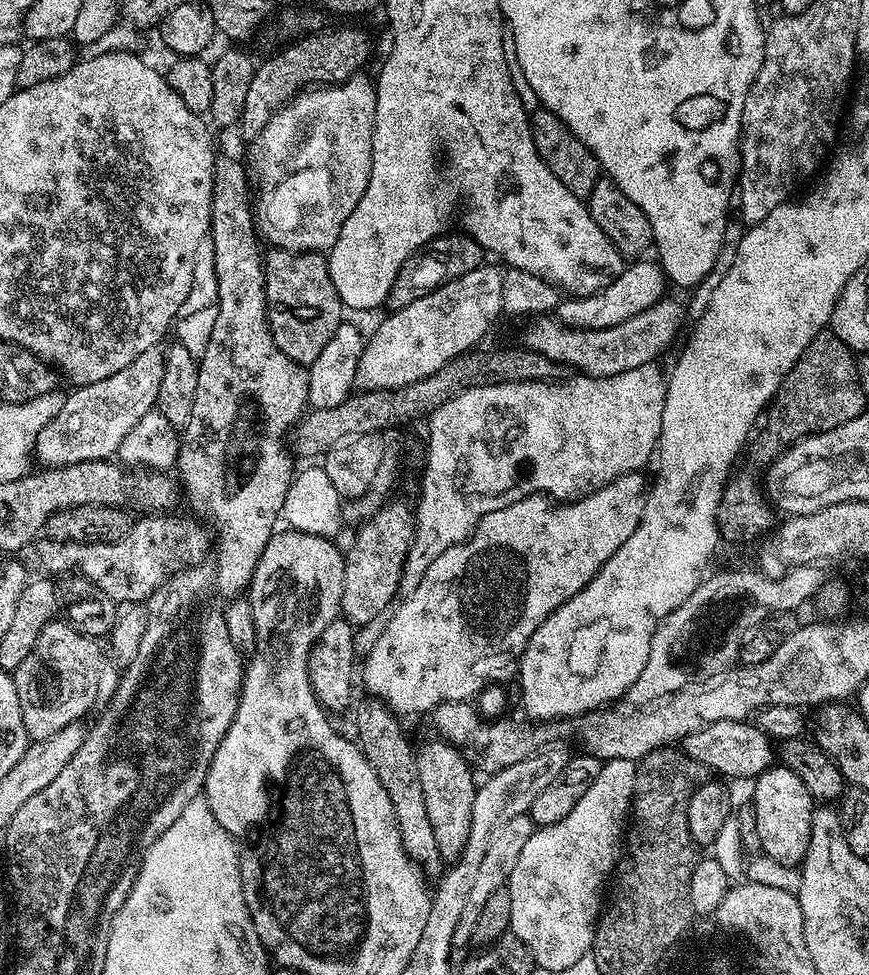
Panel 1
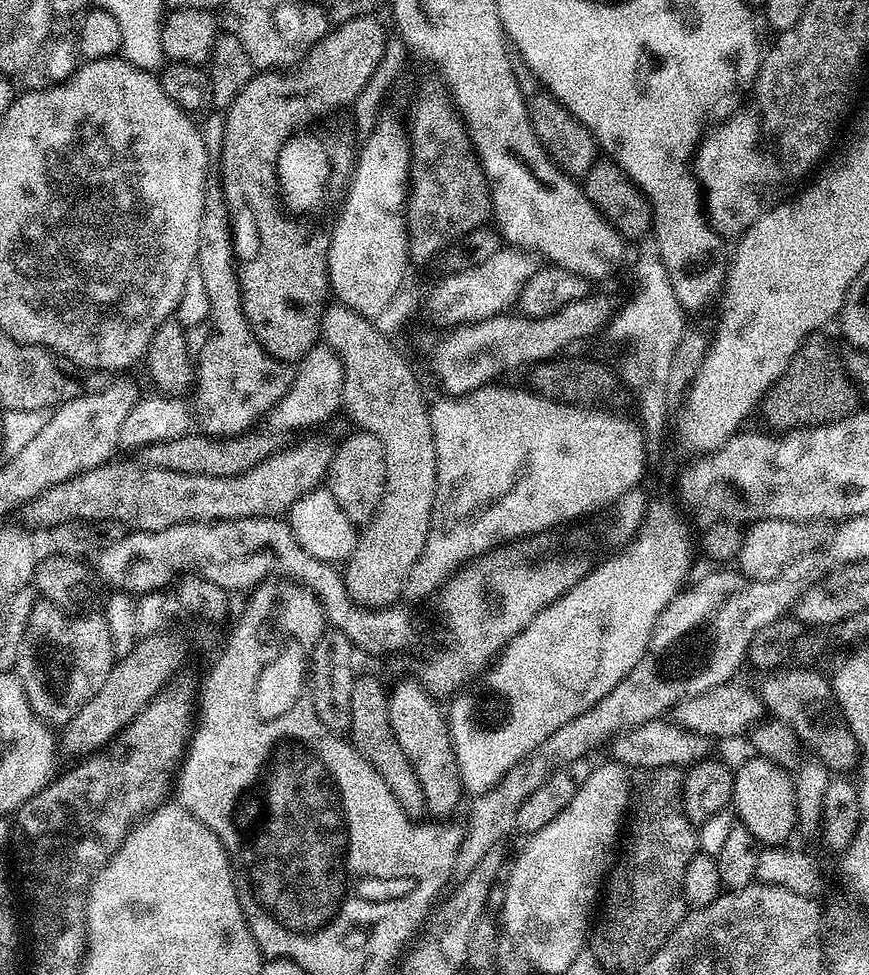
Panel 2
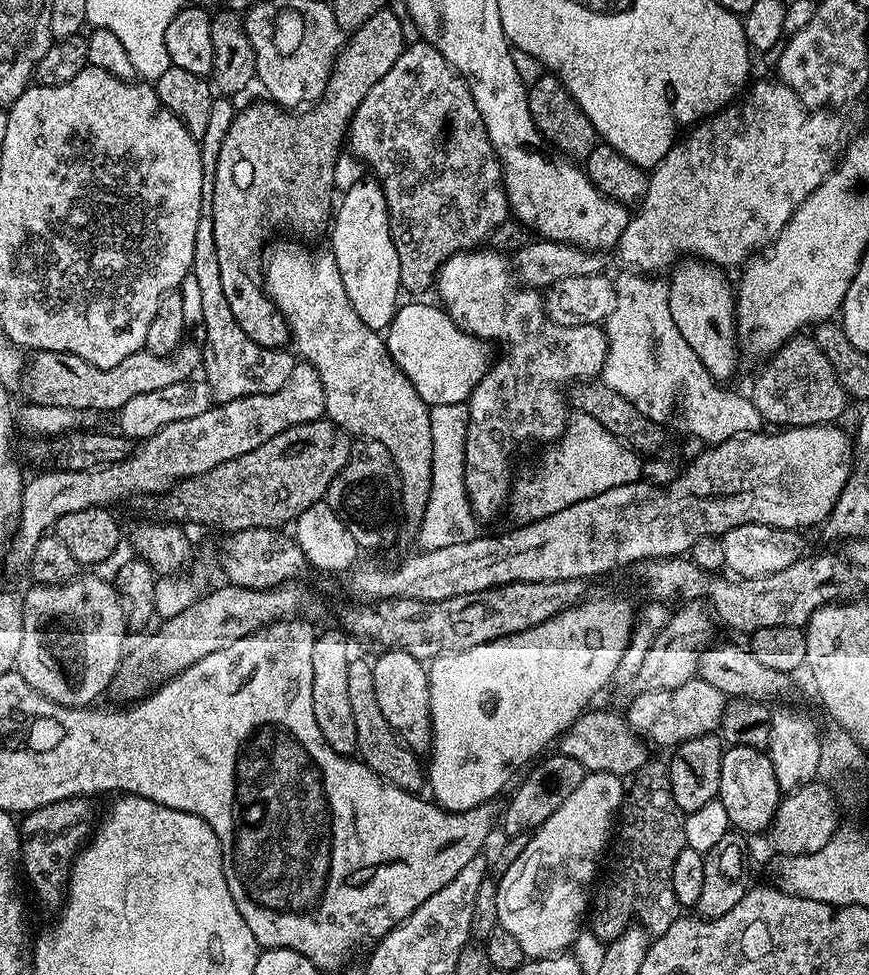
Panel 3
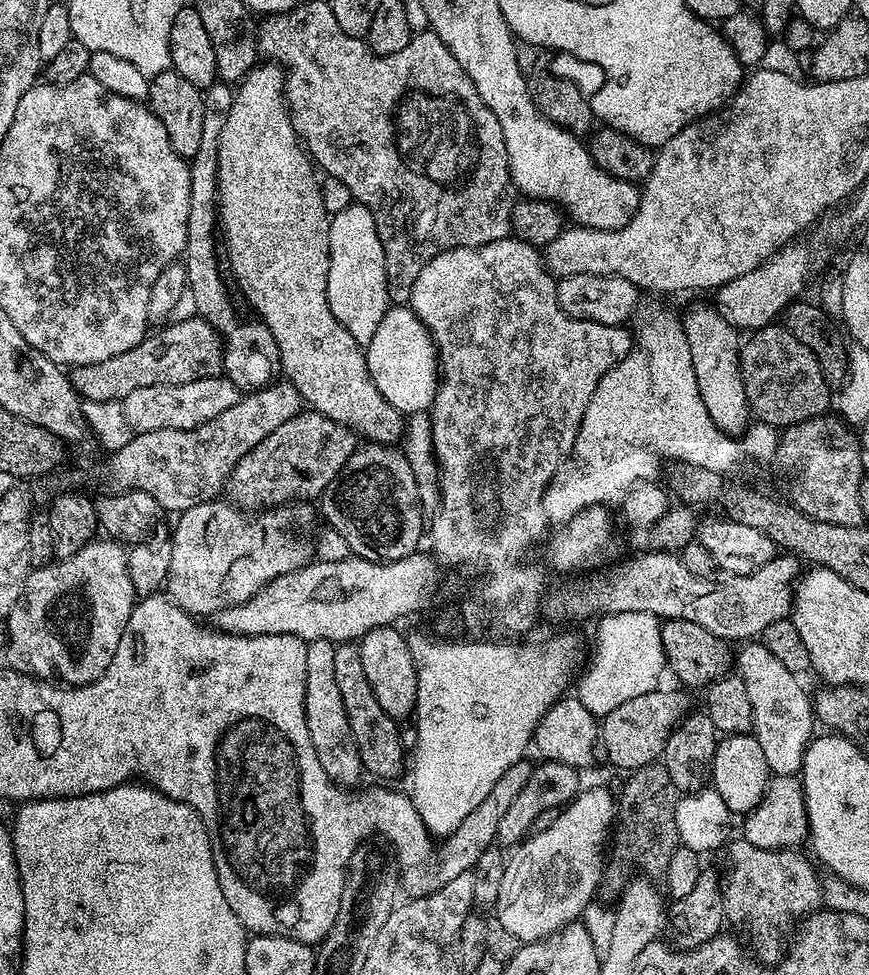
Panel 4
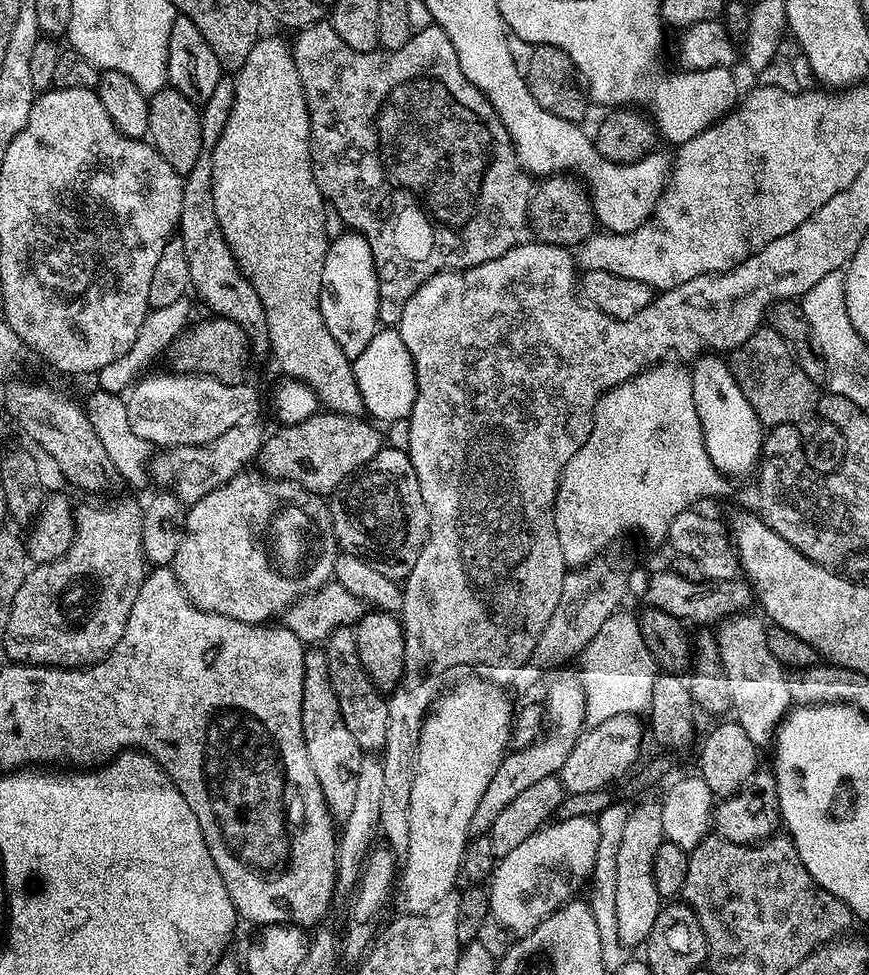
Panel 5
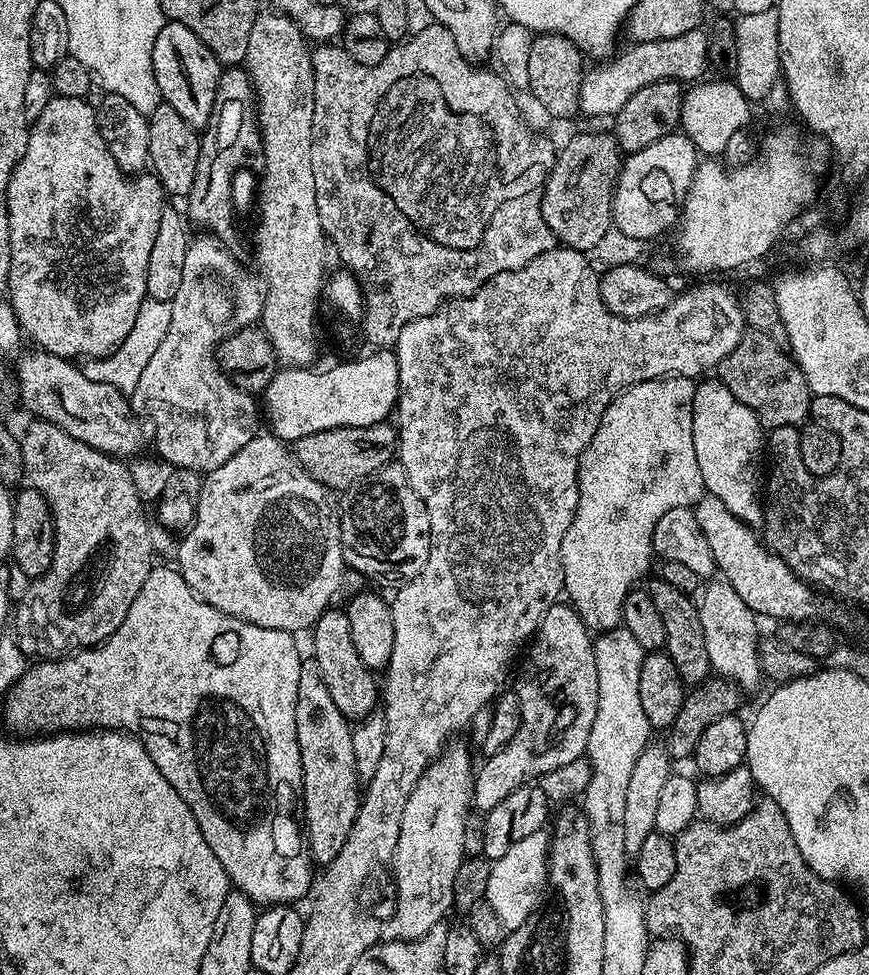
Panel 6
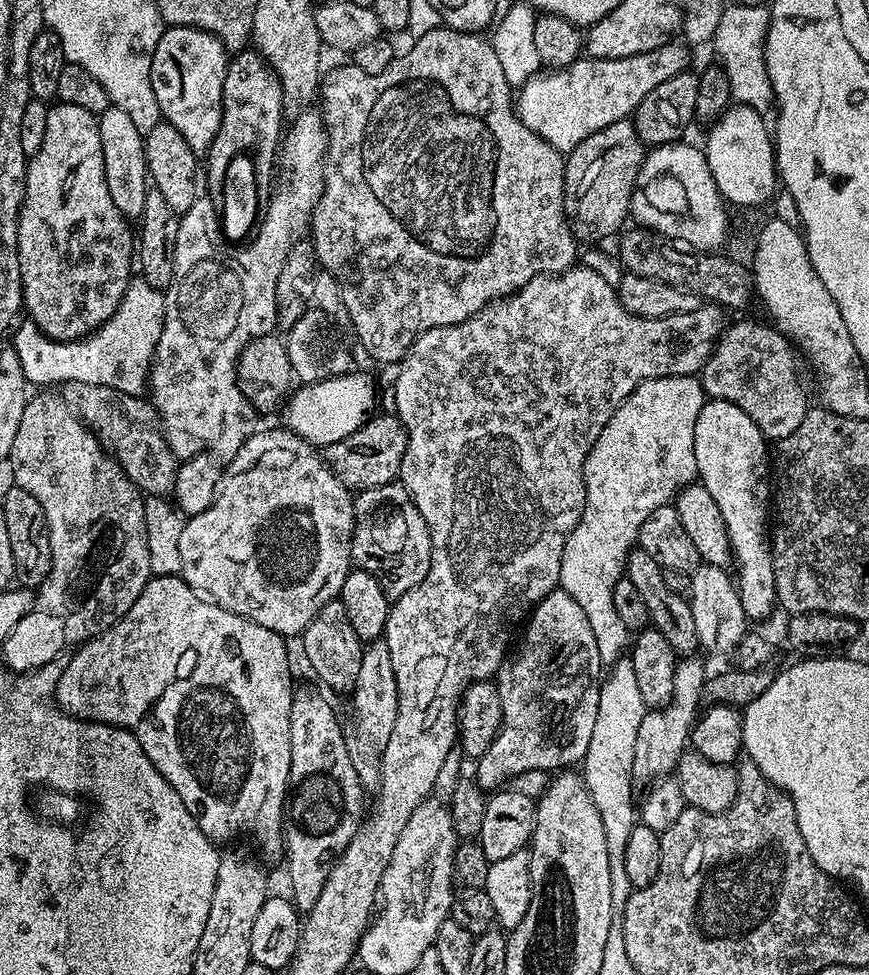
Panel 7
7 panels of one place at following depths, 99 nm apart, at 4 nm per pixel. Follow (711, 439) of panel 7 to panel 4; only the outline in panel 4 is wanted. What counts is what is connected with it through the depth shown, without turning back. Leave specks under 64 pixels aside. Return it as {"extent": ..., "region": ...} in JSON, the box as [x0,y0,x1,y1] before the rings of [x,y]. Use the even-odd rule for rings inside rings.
{"extent":[682,304,750,434],"region":[[[700,304],[685,314],[684,320],[682,318],[682,331],[689,343],[698,392],[707,413],[724,433],[740,434],[750,420],[746,386],[742,382],[740,369],[742,336],[720,313],[719,308],[708,304]]]}

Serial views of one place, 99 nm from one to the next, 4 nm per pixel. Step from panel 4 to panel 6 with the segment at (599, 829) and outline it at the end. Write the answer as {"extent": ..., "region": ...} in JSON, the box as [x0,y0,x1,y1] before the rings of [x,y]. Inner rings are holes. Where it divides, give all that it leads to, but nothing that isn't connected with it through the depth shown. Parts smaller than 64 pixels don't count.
{"extent":[484,830,550,930],"region":[[[541,830],[510,846],[502,858],[491,861],[490,878],[486,882],[484,900],[498,914],[505,930],[521,928],[541,907],[546,896],[546,861],[550,836]]]}

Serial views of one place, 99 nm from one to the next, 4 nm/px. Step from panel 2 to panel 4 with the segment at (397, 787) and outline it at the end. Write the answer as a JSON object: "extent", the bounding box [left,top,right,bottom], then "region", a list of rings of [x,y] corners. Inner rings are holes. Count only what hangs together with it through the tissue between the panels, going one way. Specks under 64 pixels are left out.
{"extent":[334,642,406,782],"region":[[[345,642],[336,645],[334,652],[334,674],[337,675],[338,690],[342,693],[342,706],[346,706],[346,714],[350,722],[350,730],[354,734],[354,742],[358,742],[358,754],[362,758],[362,766],[370,777],[377,776],[377,781],[392,782],[400,771],[406,768],[406,752],[404,756],[404,740],[400,737],[401,725],[386,710],[382,710],[378,698],[374,698],[374,690],[370,690],[370,682],[366,682],[366,670],[362,667],[360,645],[356,642]]]}

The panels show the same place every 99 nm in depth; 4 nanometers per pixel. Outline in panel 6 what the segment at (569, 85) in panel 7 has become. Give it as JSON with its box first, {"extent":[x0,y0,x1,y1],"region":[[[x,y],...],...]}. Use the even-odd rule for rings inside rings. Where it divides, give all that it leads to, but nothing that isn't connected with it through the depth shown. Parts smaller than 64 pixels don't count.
{"extent":[580,27,709,118],"region":[[[703,27],[686,30],[678,38],[662,38],[658,42],[633,43],[624,53],[605,59],[597,68],[589,67],[584,73],[580,87],[580,112],[588,116],[607,116],[612,118],[622,106],[643,87],[663,80],[696,82],[704,71],[709,71],[707,56],[708,35]]]}

